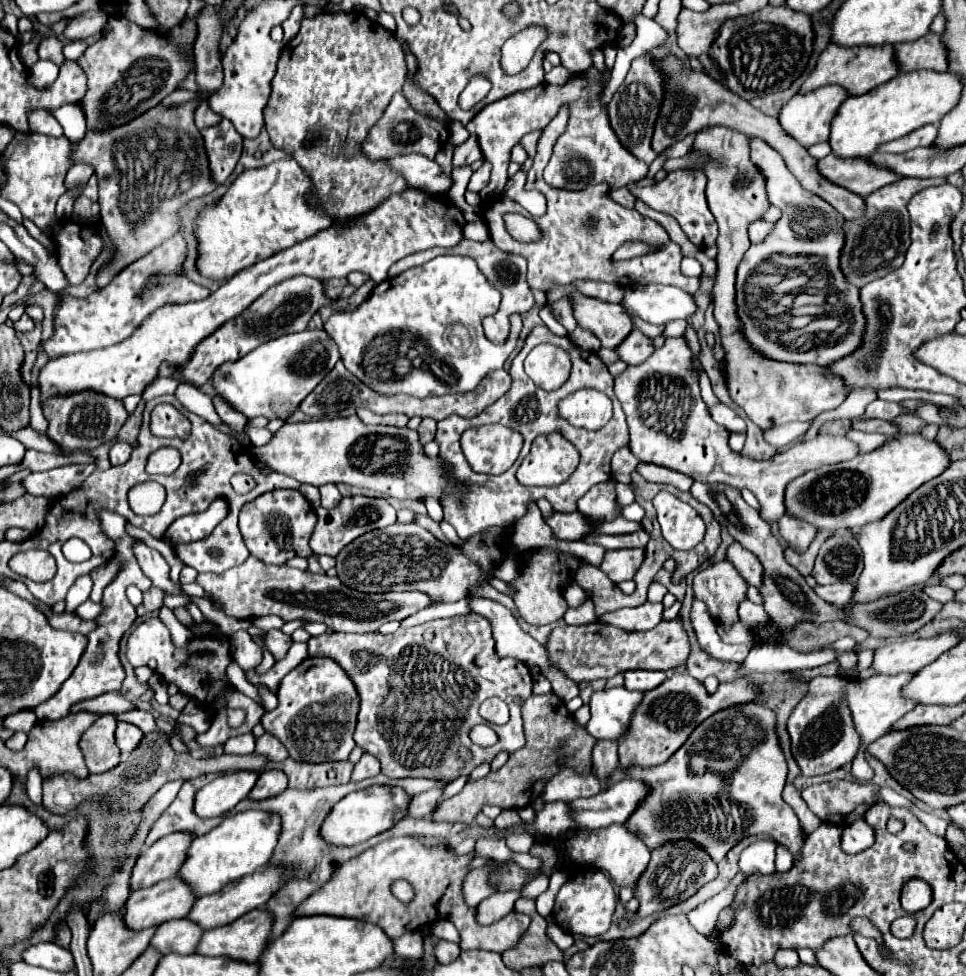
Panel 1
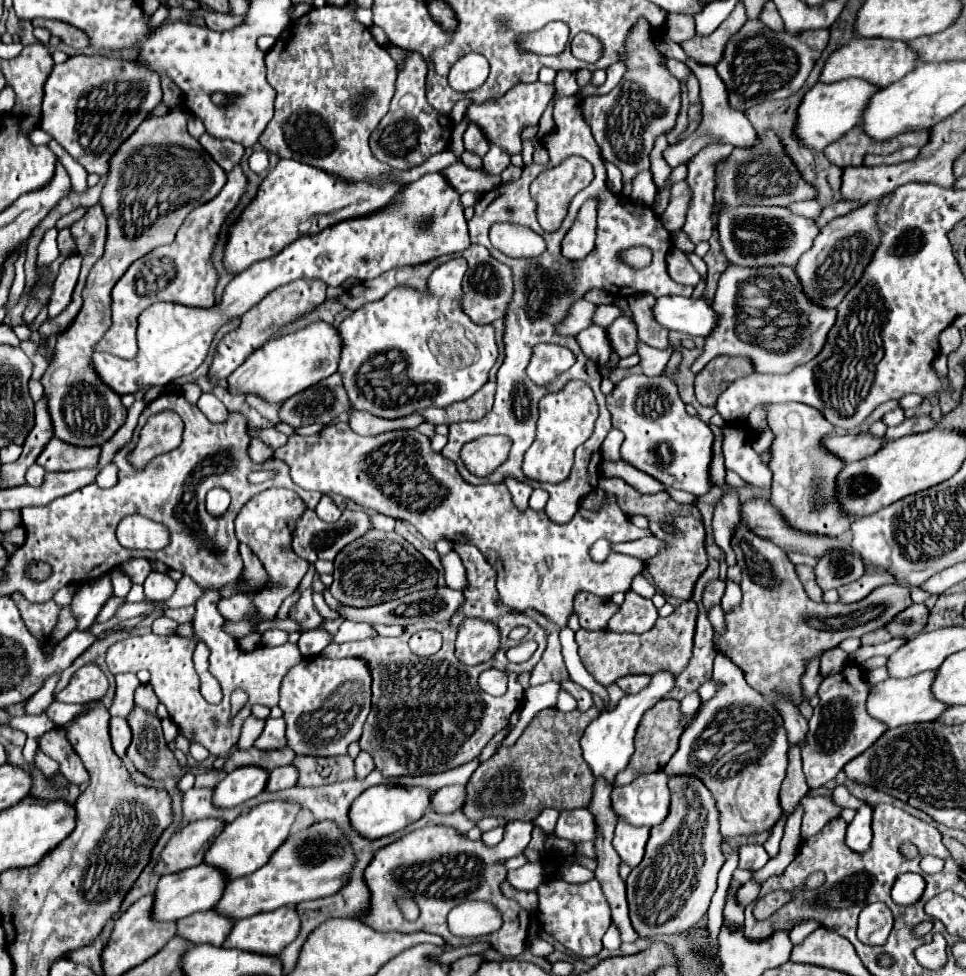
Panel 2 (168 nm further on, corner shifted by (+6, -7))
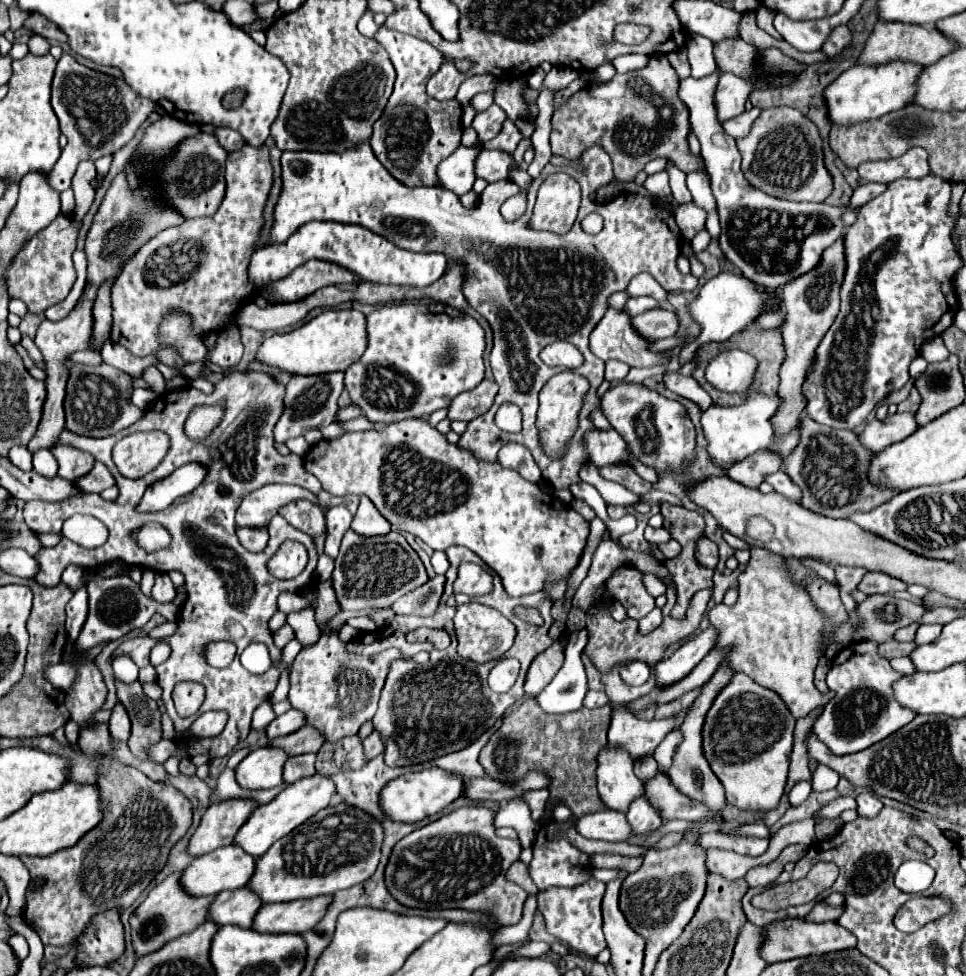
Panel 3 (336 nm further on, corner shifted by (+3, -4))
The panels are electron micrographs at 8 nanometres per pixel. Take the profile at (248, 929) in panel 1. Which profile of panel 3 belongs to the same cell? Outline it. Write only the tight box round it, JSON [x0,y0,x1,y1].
[253,896,333,934]

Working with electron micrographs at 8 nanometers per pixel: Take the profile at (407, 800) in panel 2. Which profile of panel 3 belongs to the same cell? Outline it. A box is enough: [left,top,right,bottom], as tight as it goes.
[381,768,465,822]

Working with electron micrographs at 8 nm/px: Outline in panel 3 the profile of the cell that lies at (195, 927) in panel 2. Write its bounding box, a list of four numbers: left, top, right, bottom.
[209,886,261,928]

